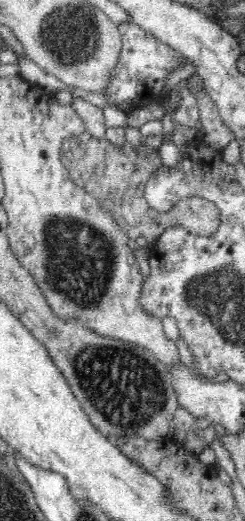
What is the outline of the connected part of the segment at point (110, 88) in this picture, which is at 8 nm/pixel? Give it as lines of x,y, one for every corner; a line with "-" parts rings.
118,25
119,30
121,33
121,44
122,49
118,58
118,63
111,69
110,75
109,75
109,82
107,85
107,88
103,91
103,94
108,98
108,101
110,103
115,103
115,105
120,105
120,103
124,103
124,101
131,101
131,108
132,110
134,108
141,108
145,105
148,105
149,103
161,103
161,105
164,105
164,107
167,107
167,100
170,97
171,91
168,91
169,94
166,94
166,91
164,90
164,87
166,87
166,79
168,79
168,75
172,73
178,67
178,63
180,63
179,53
172,49
169,45
163,44
159,39
156,39
152,34
147,32
146,30
143,30
139,26
136,25

